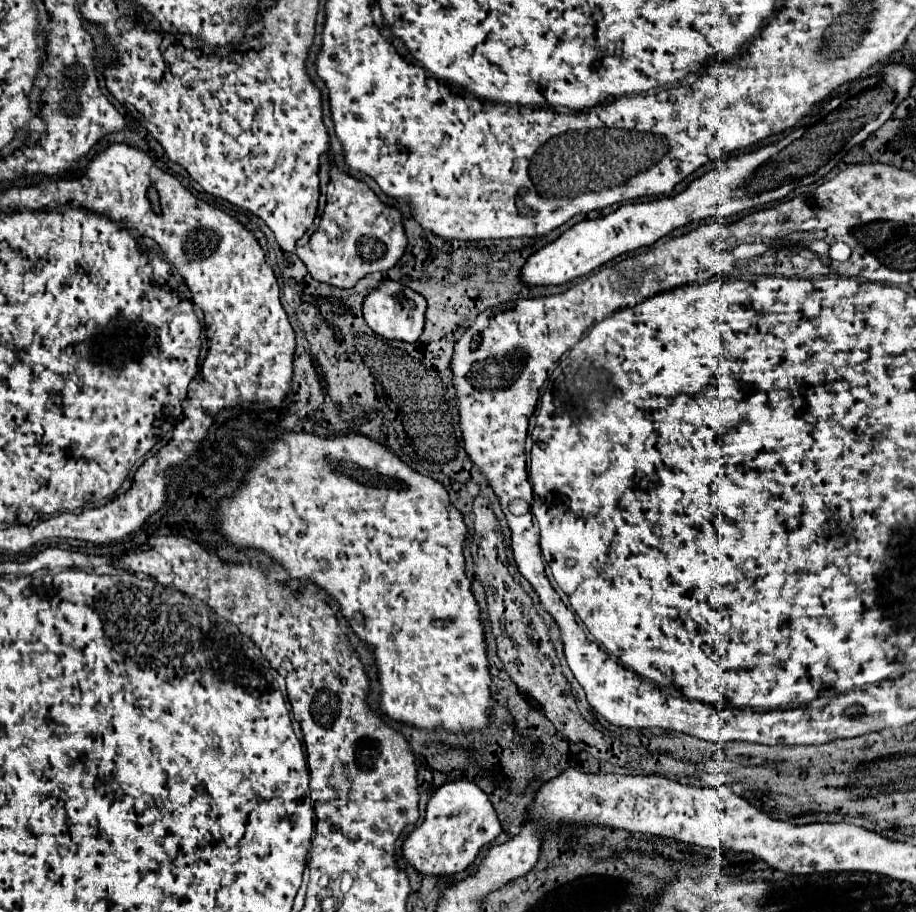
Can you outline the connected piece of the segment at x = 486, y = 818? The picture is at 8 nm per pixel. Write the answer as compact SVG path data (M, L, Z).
M452 781L442 785L428 801L428 815L404 841L404 857L424 875L452 875L474 863L478 851L494 841L498 817L486 793L470 781Z

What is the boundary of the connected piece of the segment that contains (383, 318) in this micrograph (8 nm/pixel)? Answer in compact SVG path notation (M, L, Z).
M384 281L364 301L364 321L368 323L368 327L386 339L398 339L406 343L414 343L422 335L424 311L426 299L396 281Z

